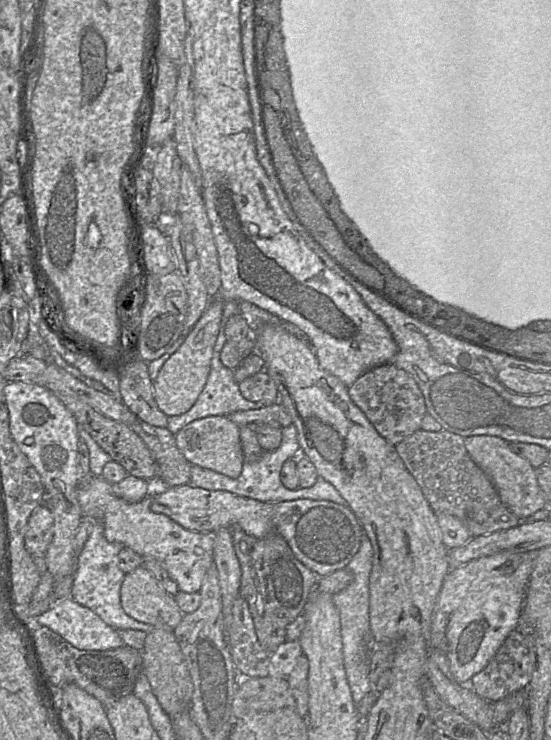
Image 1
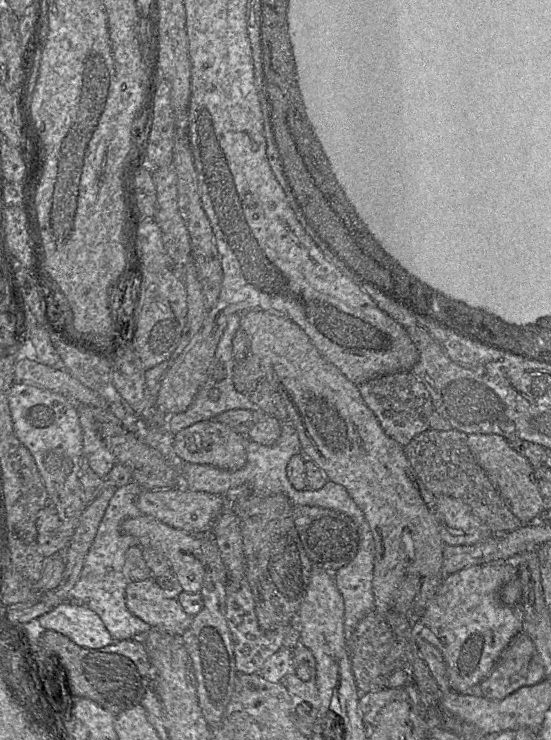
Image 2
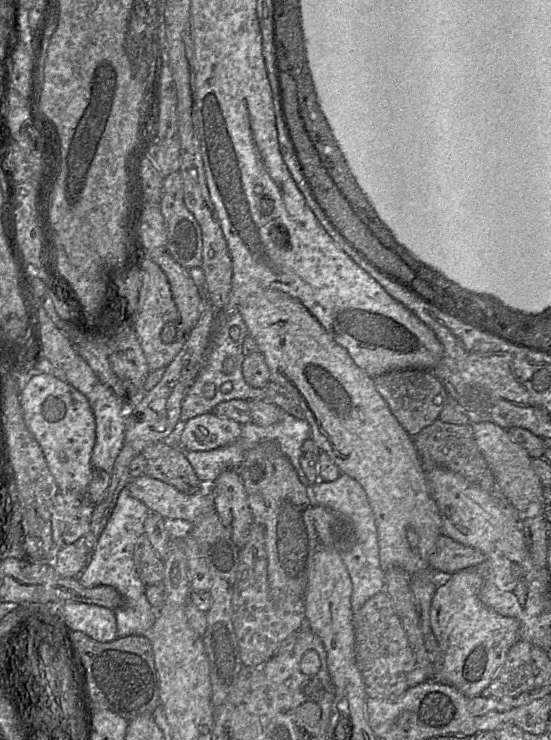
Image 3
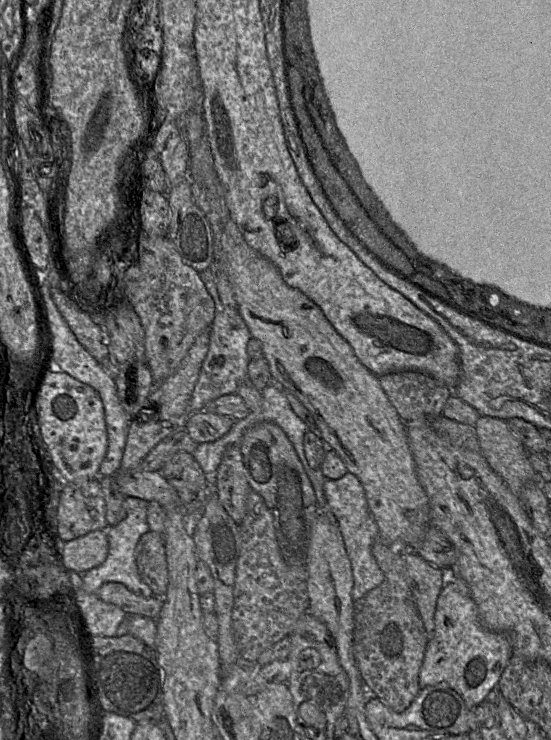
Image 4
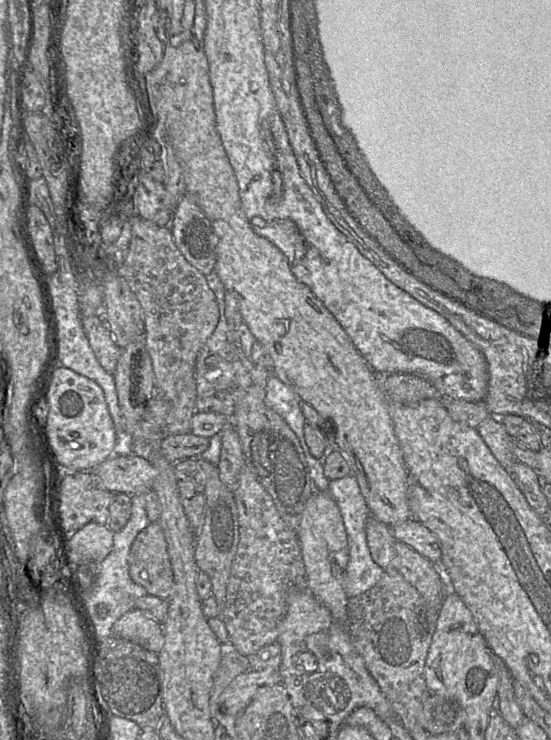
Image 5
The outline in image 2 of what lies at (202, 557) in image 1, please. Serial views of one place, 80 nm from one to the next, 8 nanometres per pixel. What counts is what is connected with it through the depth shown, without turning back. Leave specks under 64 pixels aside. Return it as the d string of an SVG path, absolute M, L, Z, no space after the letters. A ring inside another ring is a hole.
M141 514L121 524L123 534L132 536L141 547L152 547L164 554L170 563L182 592L200 592L204 570L201 563L201 536L174 528L152 516Z

